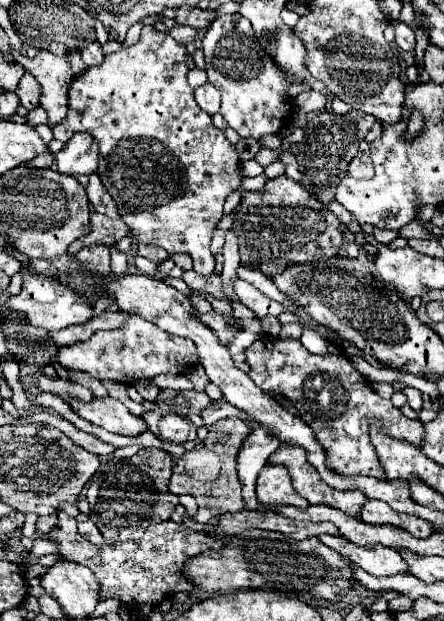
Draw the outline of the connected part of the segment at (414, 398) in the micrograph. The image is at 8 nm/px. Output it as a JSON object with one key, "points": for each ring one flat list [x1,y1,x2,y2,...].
{"points":[[406,386,406,388,402,388,402,394,406,396,406,400,408,400,410,408,414,408,414,412,419,413,422,409,422,392,420,392,420,390,416,390,416,388]]}

